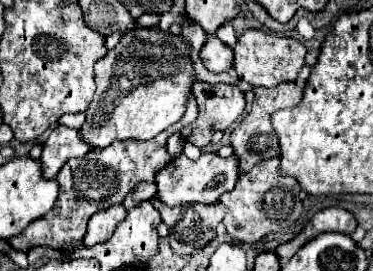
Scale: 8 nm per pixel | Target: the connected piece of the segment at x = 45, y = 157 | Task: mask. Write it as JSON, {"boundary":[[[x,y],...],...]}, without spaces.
{"boundary":[[[58,125],[42,145],[42,157],[40,157],[42,177],[54,179],[68,159],[82,157],[88,149],[90,147],[82,141],[82,137],[78,137],[76,129]]]}

